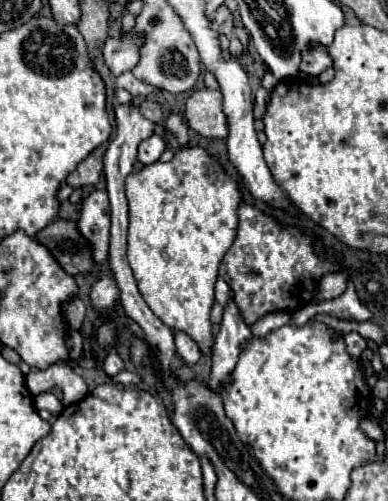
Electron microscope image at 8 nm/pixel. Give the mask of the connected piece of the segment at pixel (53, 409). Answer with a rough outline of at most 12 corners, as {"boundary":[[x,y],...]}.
{"boundary":[[51,392],[35,396],[35,408],[59,414],[63,406]]}

